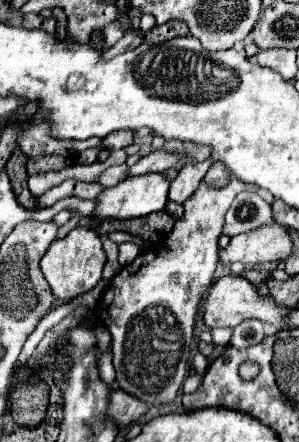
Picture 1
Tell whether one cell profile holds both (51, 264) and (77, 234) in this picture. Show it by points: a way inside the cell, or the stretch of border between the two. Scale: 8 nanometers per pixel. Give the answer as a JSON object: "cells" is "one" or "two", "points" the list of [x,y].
{"cells":"one","points":[[69,252]]}

